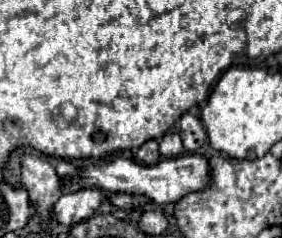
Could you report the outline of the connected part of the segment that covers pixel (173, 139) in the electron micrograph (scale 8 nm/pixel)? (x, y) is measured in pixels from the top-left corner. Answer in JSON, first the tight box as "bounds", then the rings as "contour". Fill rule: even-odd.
{"bounds":[159,131,185,157],"contour":[[[167,131],[159,143],[159,151],[163,157],[179,157],[185,153],[181,137],[175,131]]]}

